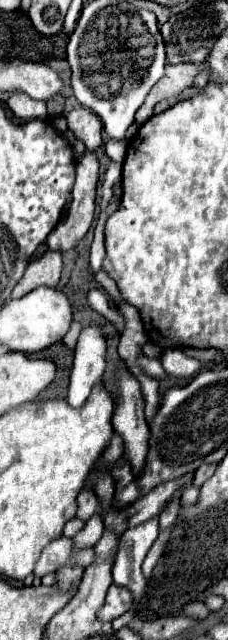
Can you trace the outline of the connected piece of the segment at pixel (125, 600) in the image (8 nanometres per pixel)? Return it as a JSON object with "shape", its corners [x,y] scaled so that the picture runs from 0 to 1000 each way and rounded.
{"shape":[[[491,914],[474,920],[456,948],[439,952],[439,967],[447,970],[500,970],[535,958],[570,955],[570,948],[579,948],[579,930],[561,927],[561,920],[535,920],[518,914]]]}

